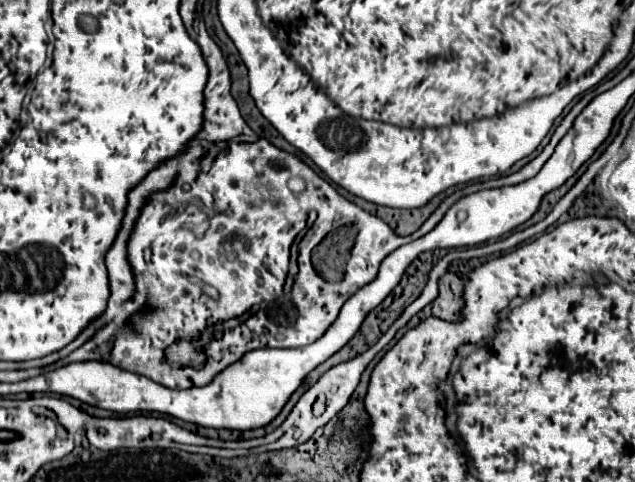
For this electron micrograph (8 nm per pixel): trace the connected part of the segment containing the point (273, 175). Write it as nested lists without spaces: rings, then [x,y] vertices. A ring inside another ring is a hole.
[[[591,96],[579,100],[569,110],[569,114],[557,126],[551,142],[543,148],[543,152],[537,158],[533,158],[531,162],[527,162],[519,172],[509,174],[509,176],[483,180],[483,182],[475,182],[475,184],[469,184],[463,190],[447,196],[439,204],[439,208],[423,222],[423,226],[409,236],[397,236],[381,218],[377,218],[377,216],[361,210],[353,202],[345,200],[339,192],[335,192],[335,188],[329,182],[325,182],[321,176],[317,176],[305,162],[301,162],[297,156],[293,156],[285,150],[279,150],[277,146],[267,142],[267,139],[255,138],[253,142],[231,140],[227,144],[227,148],[217,154],[217,158],[215,158],[210,171],[207,173],[207,185],[200,188],[201,193],[192,193],[191,186],[184,190],[181,184],[175,182],[169,188],[151,194],[145,202],[145,208],[141,208],[141,214],[139,214],[137,222],[133,224],[133,234],[129,236],[127,260],[129,260],[131,270],[135,272],[135,278],[139,278],[141,268],[149,268],[150,258],[150,269],[145,275],[147,291],[145,308],[147,310],[143,314],[134,313],[130,315],[129,320],[125,322],[125,326],[121,326],[121,330],[117,332],[117,364],[125,370],[137,370],[139,368],[139,364],[137,364],[137,346],[139,344],[137,342],[163,342],[163,340],[171,340],[171,338],[195,340],[195,338],[199,338],[199,334],[205,328],[211,334],[211,342],[207,344],[207,348],[201,348],[201,352],[207,352],[207,360],[203,364],[203,372],[207,372],[207,380],[211,380],[215,374],[219,374],[229,364],[237,362],[245,352],[251,352],[251,350],[257,350],[257,348],[301,348],[301,346],[313,344],[335,322],[335,318],[337,318],[341,306],[347,302],[347,298],[353,292],[357,292],[361,286],[369,284],[377,276],[381,260],[385,256],[389,256],[393,250],[397,250],[399,246],[409,244],[409,242],[425,236],[429,230],[433,230],[435,224],[445,216],[445,212],[453,206],[455,200],[459,200],[465,194],[477,192],[477,190],[501,188],[503,184],[509,186],[509,184],[519,184],[523,180],[533,178],[543,168],[543,164],[551,158],[557,142],[567,134],[567,130],[573,126],[573,120],[577,118],[577,114],[585,108],[585,104],[589,100],[591,100]],[[293,176],[299,176],[299,178],[305,180],[307,188],[303,192],[291,192],[289,190],[287,182]],[[190,199],[200,199],[200,203],[207,206],[213,214],[208,215],[196,204],[190,203]],[[311,210],[317,212],[317,220],[313,222],[313,226],[307,230],[307,234],[303,236],[303,240],[299,244],[299,256],[297,256],[297,268],[299,270],[297,270],[297,274],[293,274],[293,284],[287,290],[291,246],[293,246],[297,234],[307,226],[307,216],[309,216]],[[167,211],[174,212],[167,217]],[[347,224],[355,224],[359,234],[357,234],[357,242],[351,250],[351,258],[347,262],[345,278],[341,282],[337,282],[337,278],[341,278],[341,276],[335,276],[335,274],[329,282],[325,282],[321,278],[315,278],[315,270],[311,268],[311,250],[323,240],[323,236],[327,236],[329,232],[333,232],[341,226],[347,226]],[[181,274],[198,277],[203,282],[211,284],[217,290],[217,296],[213,298],[213,296],[205,294],[199,286],[183,278]],[[183,316],[185,318],[189,316],[189,324],[173,322],[175,318],[183,320]]]

